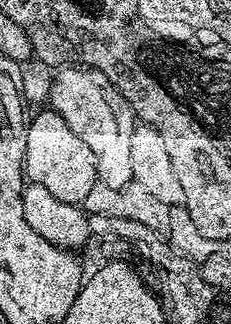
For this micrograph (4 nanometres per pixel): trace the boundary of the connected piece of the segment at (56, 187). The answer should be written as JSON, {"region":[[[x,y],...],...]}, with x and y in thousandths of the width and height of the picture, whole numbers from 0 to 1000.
{"region":[[[234,340],[169,346],[130,361],[117,386],[117,435],[108,438],[108,543],[160,574],[195,574],[229,611],[264,623],[355,633],[385,611],[385,586],[424,559],[420,500],[403,488],[403,463],[299,401],[281,364]]]}

